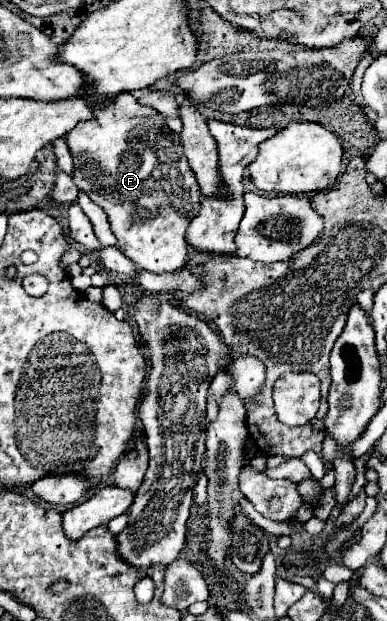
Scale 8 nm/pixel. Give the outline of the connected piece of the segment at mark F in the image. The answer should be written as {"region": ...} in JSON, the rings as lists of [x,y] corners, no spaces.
{"region":[[[122,93],[116,101],[96,109],[94,121],[78,123],[68,135],[68,147],[74,157],[74,183],[108,215],[116,247],[134,261],[136,267],[152,273],[174,273],[186,265],[184,233],[200,211],[200,187],[182,151],[180,137],[168,129],[166,119],[148,105],[142,105],[130,93]]]}

